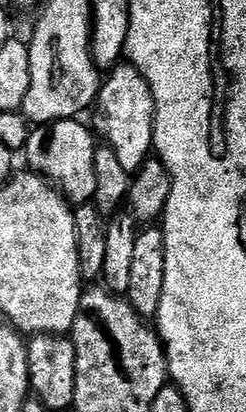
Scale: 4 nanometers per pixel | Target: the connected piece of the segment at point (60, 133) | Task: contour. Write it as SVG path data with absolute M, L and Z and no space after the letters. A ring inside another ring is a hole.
M69 118L59 122L48 122L31 129L30 139L26 141L24 157L30 161L29 169L35 174L41 174L71 207L87 205L96 192L96 160L94 159L95 135L91 127L82 123L82 120Z

